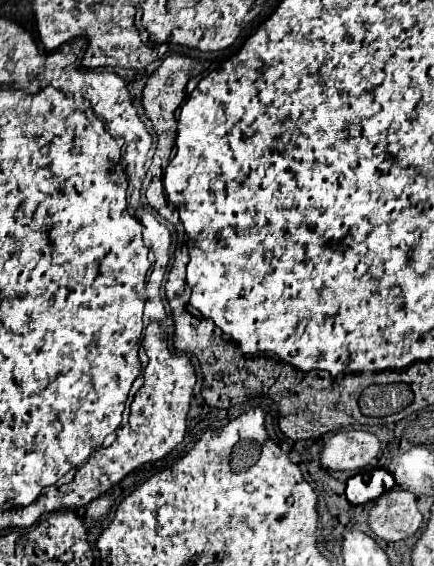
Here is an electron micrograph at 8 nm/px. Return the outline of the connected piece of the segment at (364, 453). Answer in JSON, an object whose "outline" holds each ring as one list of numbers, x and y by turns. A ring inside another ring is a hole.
{"outline":[[341,429,331,435,321,451,321,463,329,471,365,469,379,453,379,439,363,429]]}

